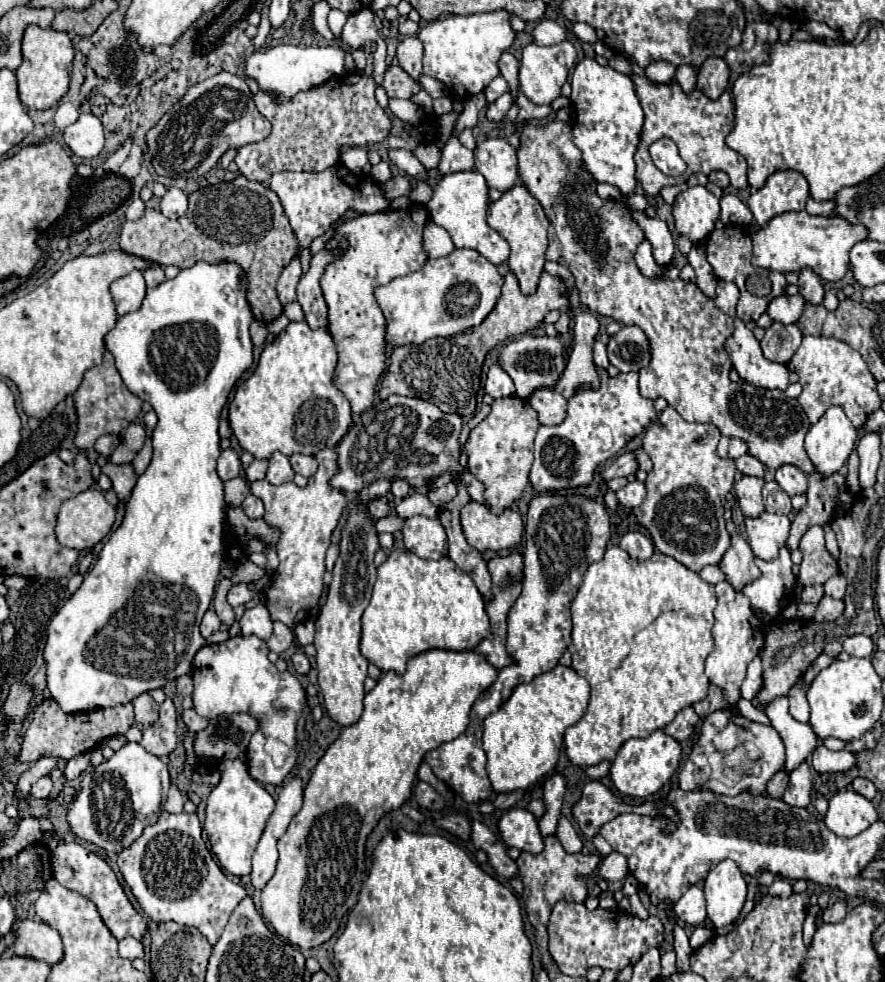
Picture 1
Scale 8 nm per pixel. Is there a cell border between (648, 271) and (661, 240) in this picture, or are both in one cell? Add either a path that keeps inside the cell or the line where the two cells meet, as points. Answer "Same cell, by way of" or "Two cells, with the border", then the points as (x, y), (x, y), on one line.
Two cells, with the border (644, 238), (647, 238), (651, 242), (653, 248), (653, 257), (655, 258), (657, 265), (663, 269)

